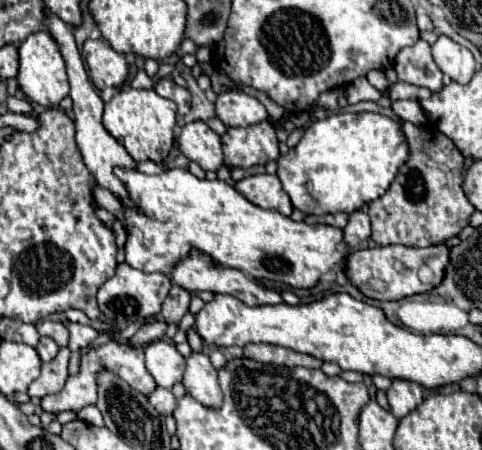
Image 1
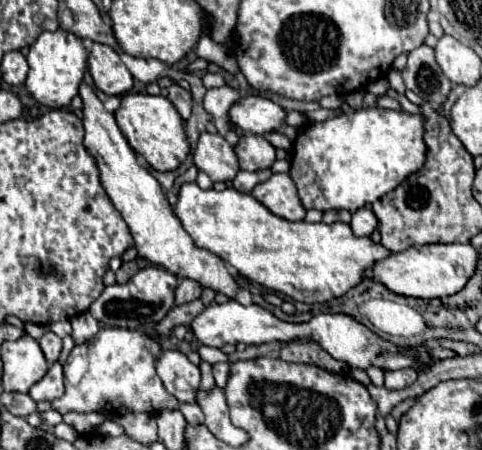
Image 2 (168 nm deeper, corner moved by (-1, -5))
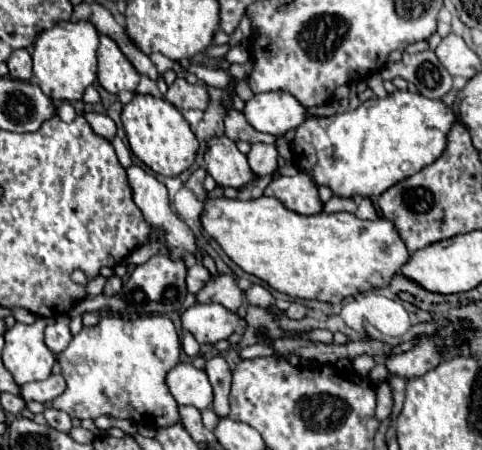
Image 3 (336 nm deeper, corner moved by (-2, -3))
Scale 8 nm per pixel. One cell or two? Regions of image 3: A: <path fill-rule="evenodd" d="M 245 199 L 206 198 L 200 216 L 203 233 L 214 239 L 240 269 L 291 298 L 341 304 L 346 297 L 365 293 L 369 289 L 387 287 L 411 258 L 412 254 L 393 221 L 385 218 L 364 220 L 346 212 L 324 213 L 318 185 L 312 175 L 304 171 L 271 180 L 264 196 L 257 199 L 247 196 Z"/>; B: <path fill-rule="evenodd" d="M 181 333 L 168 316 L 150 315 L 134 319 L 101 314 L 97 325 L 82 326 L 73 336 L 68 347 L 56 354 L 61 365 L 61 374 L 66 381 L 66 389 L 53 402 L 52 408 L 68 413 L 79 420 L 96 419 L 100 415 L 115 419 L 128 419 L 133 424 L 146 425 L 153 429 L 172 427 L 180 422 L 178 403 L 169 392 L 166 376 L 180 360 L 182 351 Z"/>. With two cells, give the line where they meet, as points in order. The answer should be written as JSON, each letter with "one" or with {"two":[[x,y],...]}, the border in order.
{"A":{"two":[[264,196],[276,196],[288,208],[301,214],[322,212]]},"B":"one"}

